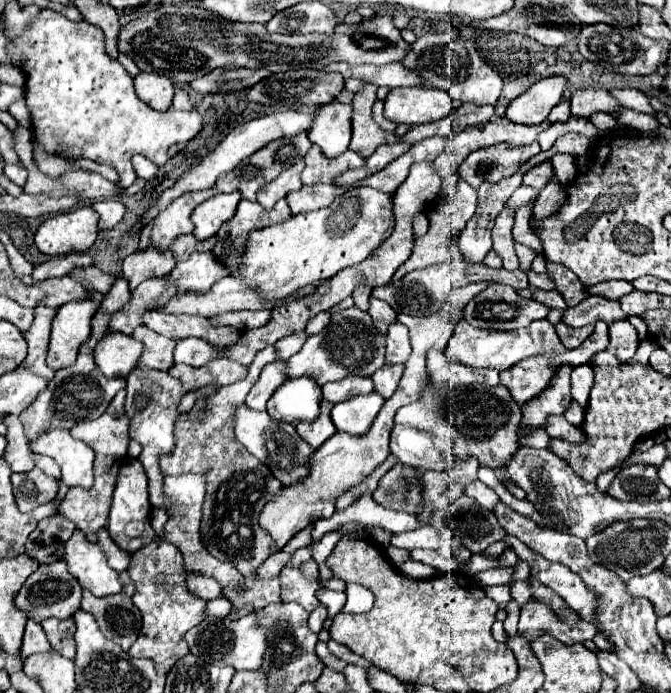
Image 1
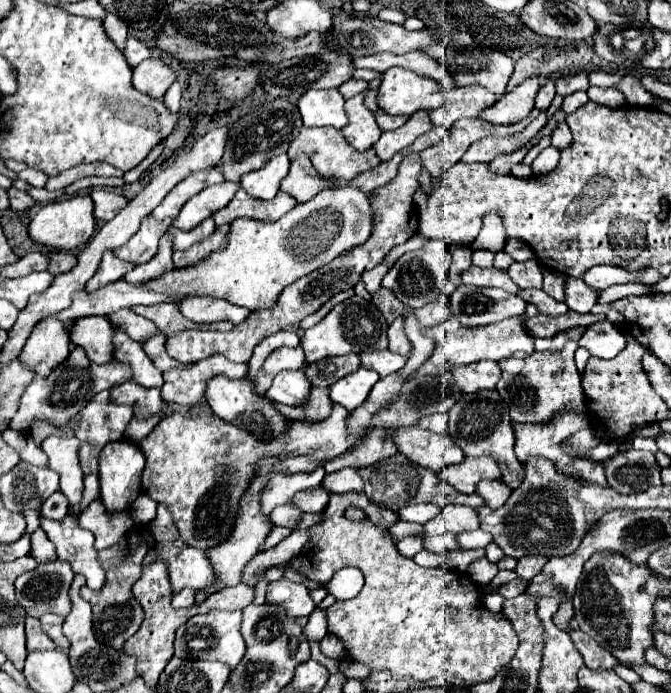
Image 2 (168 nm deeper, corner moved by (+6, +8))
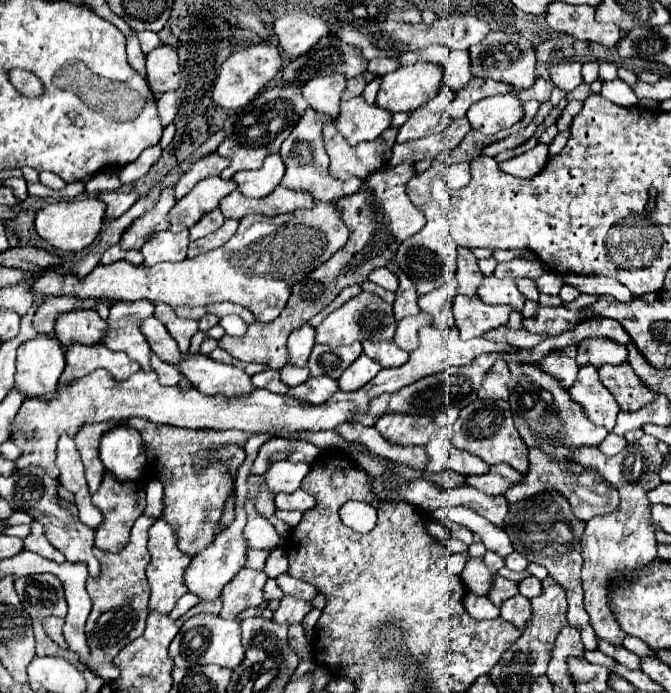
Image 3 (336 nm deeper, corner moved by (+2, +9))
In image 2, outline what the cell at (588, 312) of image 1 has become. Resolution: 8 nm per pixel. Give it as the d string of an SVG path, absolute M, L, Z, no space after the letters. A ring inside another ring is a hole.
M567 311L565 315L551 317L551 315L537 315L527 319L527 329L535 337L551 337L561 331L561 327L571 325L571 319L577 317L577 311Z

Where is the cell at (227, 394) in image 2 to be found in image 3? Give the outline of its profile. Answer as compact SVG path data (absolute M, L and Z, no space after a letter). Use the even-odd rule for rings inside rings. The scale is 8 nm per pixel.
M187 352L177 368L203 394L239 396L241 392L253 390L251 376L247 376L241 368L231 364L219 364L201 352Z

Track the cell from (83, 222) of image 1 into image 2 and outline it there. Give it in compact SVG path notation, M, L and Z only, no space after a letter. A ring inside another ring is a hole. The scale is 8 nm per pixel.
M77 195L65 201L49 203L29 223L29 237L33 241L65 251L85 245L91 239L93 231L95 231L95 219L93 219L93 201L89 195Z

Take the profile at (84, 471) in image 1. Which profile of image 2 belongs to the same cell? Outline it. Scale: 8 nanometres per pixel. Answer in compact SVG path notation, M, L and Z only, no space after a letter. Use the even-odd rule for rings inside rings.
M47 437L41 443L41 449L49 457L49 469L59 473L61 491L69 499L73 513L79 511L81 493L83 493L83 471L79 467L79 439L77 437Z

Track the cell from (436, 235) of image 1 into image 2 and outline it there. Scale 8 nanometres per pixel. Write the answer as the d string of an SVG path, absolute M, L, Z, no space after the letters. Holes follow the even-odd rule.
M381 263L381 265L373 267L371 271L367 271L365 275L361 275L361 281L363 281L365 289L367 289L369 293L375 293L375 291L379 291L379 285L381 285L381 279L385 277L385 273L387 273L387 271L389 271L389 265Z

